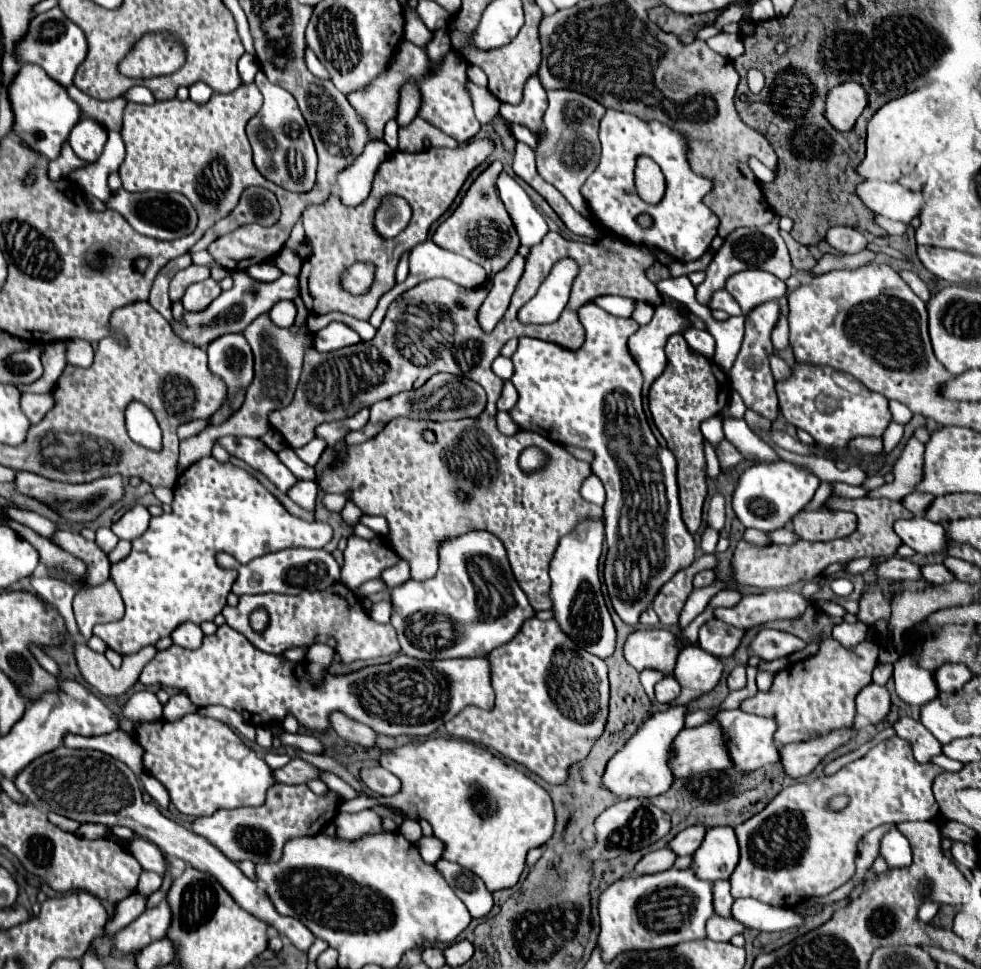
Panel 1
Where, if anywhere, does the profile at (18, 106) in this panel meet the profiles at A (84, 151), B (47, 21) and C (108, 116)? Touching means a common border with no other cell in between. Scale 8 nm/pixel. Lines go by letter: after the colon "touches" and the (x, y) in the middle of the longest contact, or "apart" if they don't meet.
A: touches (72, 128)
B: touches (46, 73)
C: touches (74, 101)

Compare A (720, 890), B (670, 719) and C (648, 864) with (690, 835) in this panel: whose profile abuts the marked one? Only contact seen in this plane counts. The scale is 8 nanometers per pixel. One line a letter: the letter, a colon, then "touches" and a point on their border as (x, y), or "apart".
A: apart
B: apart
C: touches (672, 851)

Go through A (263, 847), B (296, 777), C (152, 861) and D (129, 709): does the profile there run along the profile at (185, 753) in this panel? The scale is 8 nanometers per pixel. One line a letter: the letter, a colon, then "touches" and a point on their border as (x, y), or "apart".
A: touches (237, 807)
B: touches (275, 777)
C: apart
D: touches (138, 723)

